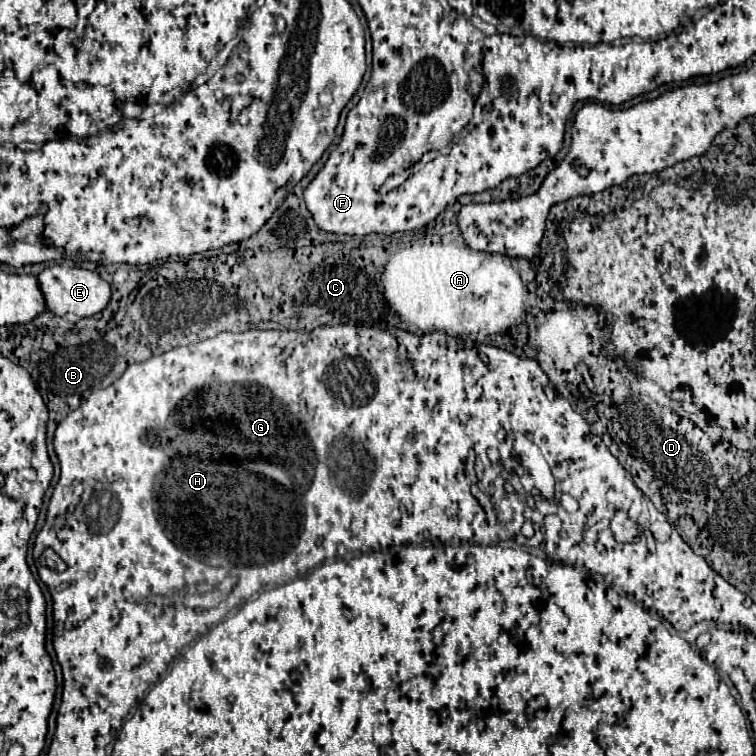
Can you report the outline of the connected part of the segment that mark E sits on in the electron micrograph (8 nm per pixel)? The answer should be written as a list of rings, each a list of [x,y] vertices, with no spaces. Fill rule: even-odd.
[[[53,265],[43,269],[37,275],[39,289],[45,299],[45,307],[63,317],[67,313],[73,313],[77,317],[91,317],[99,311],[103,311],[111,299],[111,287],[107,281],[99,277],[99,273],[89,271],[89,269],[79,269],[79,267],[69,267],[69,265]]]

